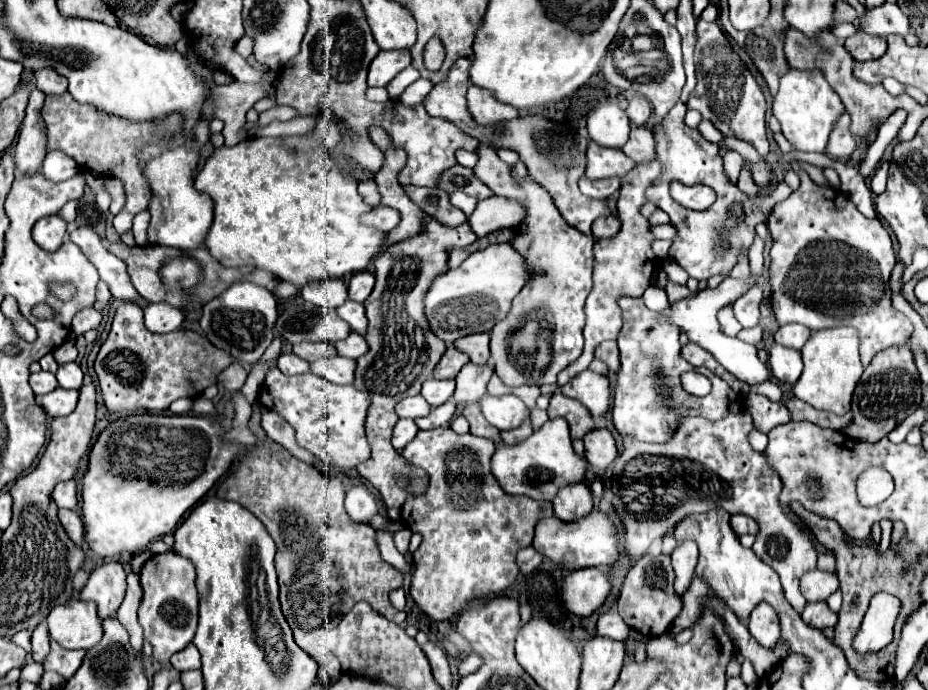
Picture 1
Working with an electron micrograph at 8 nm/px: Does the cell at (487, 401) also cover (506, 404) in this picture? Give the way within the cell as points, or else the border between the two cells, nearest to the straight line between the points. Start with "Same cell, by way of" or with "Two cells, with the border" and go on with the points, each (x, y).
Same cell, by way of (497, 406)

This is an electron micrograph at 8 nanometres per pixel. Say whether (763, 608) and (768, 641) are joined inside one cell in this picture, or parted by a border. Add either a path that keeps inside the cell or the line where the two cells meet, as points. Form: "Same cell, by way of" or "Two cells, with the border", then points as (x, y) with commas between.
Same cell, by way of (765, 625)

